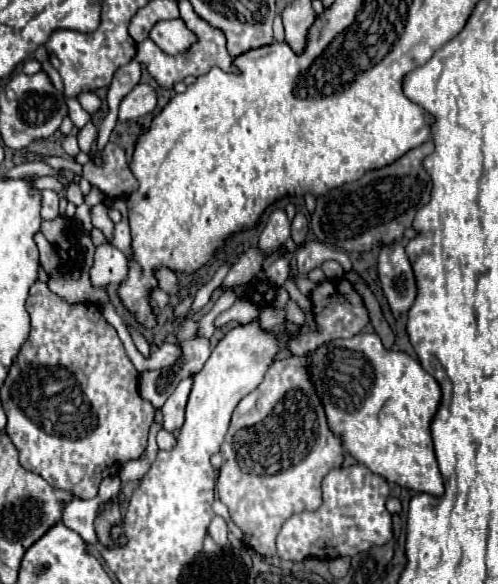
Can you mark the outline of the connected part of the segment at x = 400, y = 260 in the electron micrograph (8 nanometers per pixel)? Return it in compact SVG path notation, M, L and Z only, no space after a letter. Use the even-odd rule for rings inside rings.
M401 244L383 246L377 262L383 294L395 318L407 314L417 298L417 278Z

